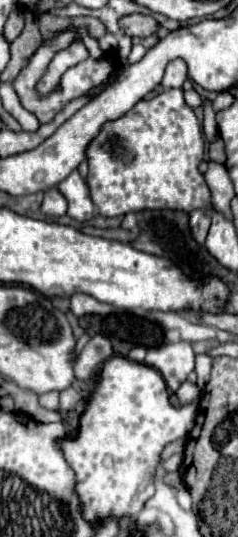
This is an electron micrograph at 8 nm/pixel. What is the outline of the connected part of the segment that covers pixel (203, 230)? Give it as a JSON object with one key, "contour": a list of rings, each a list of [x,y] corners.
{"contour":[[[195,209],[191,213],[189,225],[191,225],[191,231],[193,231],[195,241],[203,245],[205,243],[205,237],[207,237],[207,231],[209,231],[209,225],[211,225],[211,217],[207,213],[203,213],[203,209]]]}

